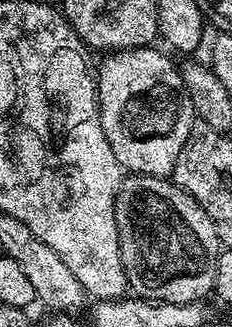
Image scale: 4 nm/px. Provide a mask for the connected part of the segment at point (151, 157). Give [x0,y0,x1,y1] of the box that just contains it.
[97,46,196,177]

